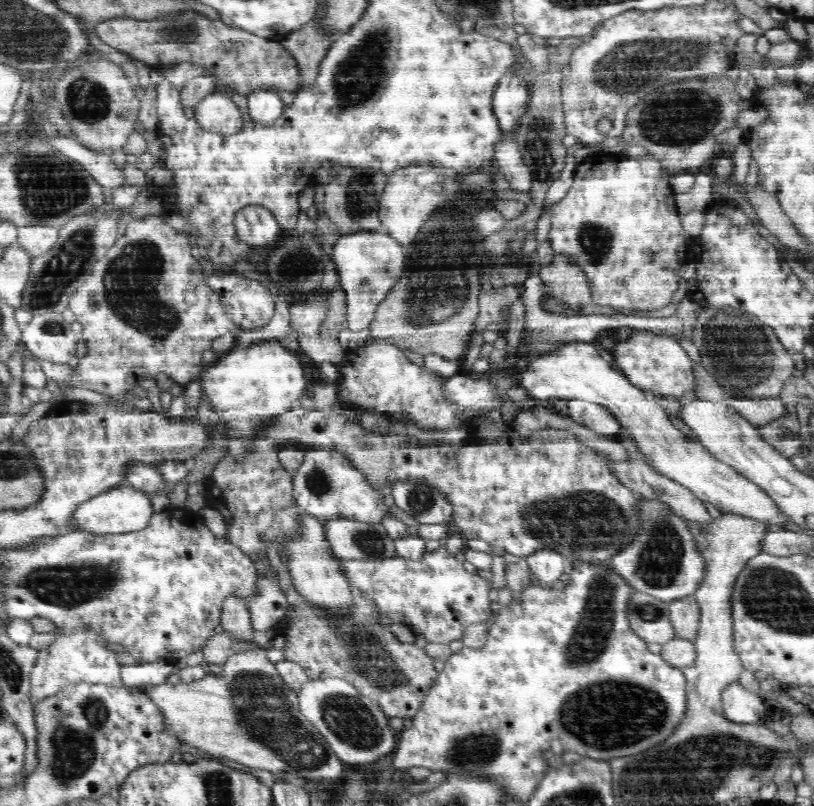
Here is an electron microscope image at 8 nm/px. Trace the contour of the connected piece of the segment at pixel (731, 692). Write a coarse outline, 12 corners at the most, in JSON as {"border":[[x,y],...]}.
{"border":[[739,682],[721,696],[723,714],[735,723],[762,724],[766,705]]}

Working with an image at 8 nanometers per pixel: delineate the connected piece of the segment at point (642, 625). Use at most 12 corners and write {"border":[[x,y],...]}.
{"border":[[636,592],[630,629],[647,643],[674,639],[669,604]]}

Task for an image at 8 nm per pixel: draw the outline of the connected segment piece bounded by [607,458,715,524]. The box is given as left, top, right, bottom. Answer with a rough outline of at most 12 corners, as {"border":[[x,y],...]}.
{"border":[[607,460],[638,496],[658,500],[688,522],[715,518],[690,489],[642,460]]}

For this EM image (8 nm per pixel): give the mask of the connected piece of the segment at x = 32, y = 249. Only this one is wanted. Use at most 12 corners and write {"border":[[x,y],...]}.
{"border":[[17,227],[17,243],[32,257],[48,252],[58,228]]}

